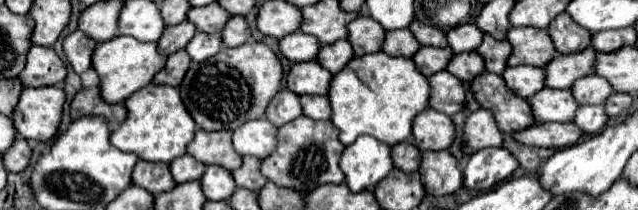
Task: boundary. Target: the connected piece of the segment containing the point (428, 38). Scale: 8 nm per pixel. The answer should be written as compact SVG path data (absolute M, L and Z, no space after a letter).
M415 20L409 30L413 30L415 38L423 44L423 46L439 46L439 48L445 48L447 46L447 34L439 28L433 28L433 26L425 26L421 24L419 20Z

